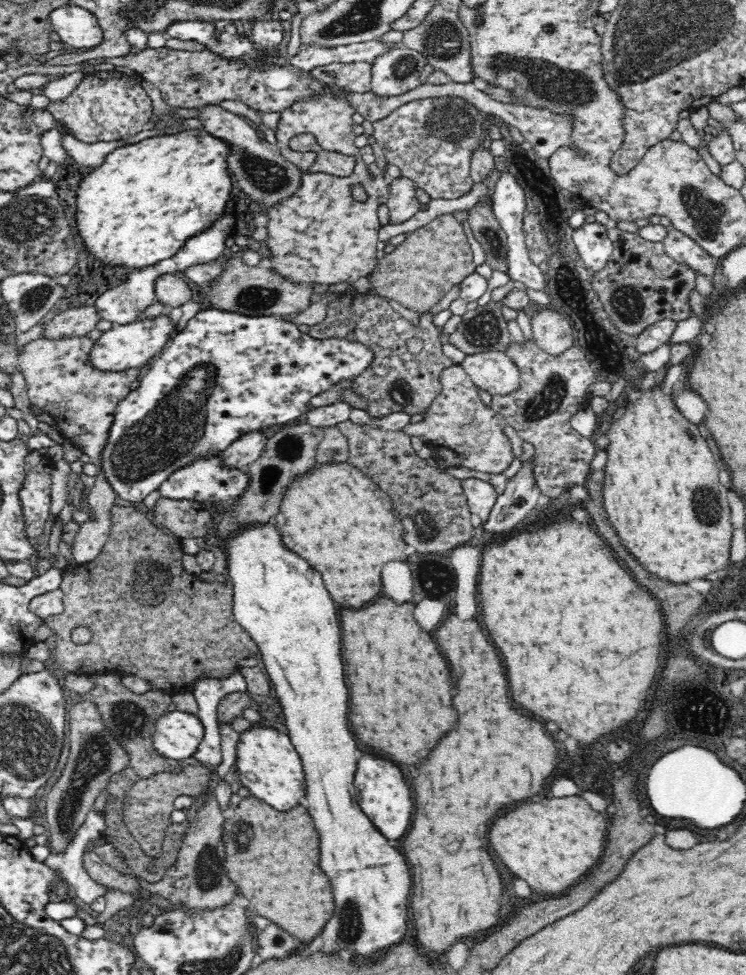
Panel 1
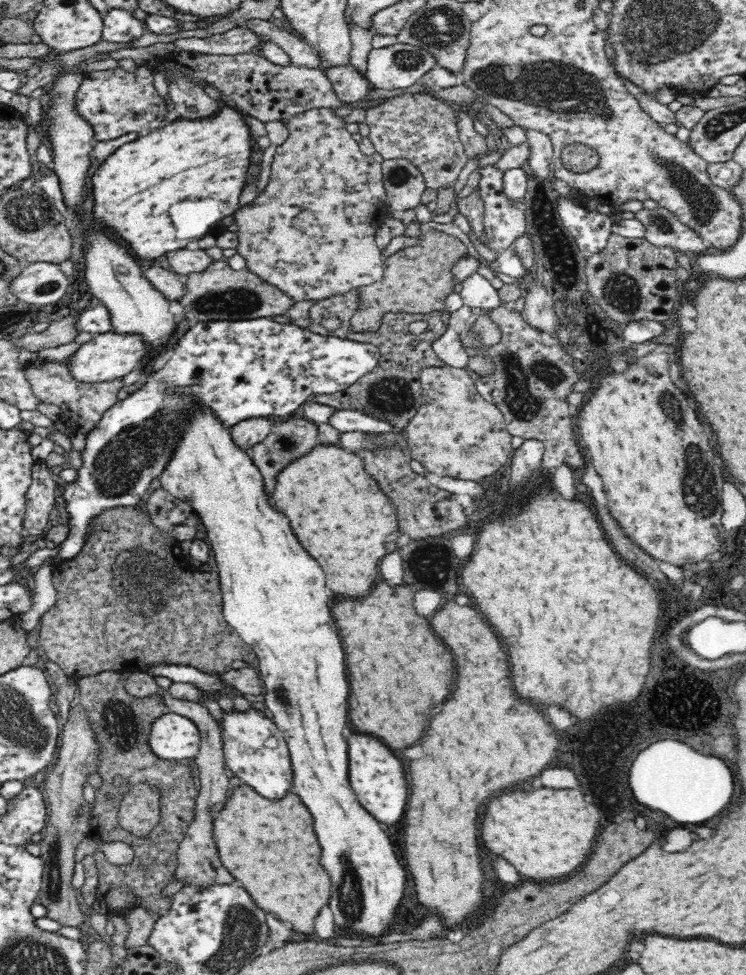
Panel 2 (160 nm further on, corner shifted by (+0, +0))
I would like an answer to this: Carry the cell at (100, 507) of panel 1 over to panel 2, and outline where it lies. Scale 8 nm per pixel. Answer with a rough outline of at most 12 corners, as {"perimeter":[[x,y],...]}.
{"perimeter":[[32,362],[32,392],[70,427],[90,432],[116,402],[122,379],[78,383],[63,363]]}

